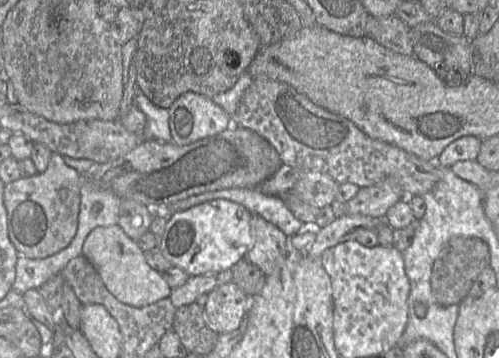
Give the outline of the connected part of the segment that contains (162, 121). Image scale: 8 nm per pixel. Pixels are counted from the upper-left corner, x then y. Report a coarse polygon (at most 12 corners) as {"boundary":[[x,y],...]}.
{"boundary":[[140,88],[135,105],[146,116],[143,139],[172,143],[169,110]]}

